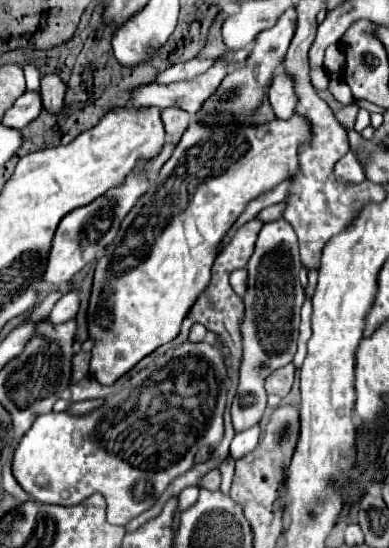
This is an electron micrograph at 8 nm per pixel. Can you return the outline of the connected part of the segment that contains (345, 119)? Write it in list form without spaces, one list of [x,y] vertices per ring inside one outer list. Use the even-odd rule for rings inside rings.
[[[350,104],[350,106],[346,106],[346,108],[342,108],[340,112],[336,112],[336,118],[338,118],[338,122],[346,128],[352,128],[354,126],[354,120],[356,120],[356,114],[358,114],[358,106],[354,106],[354,104]]]

